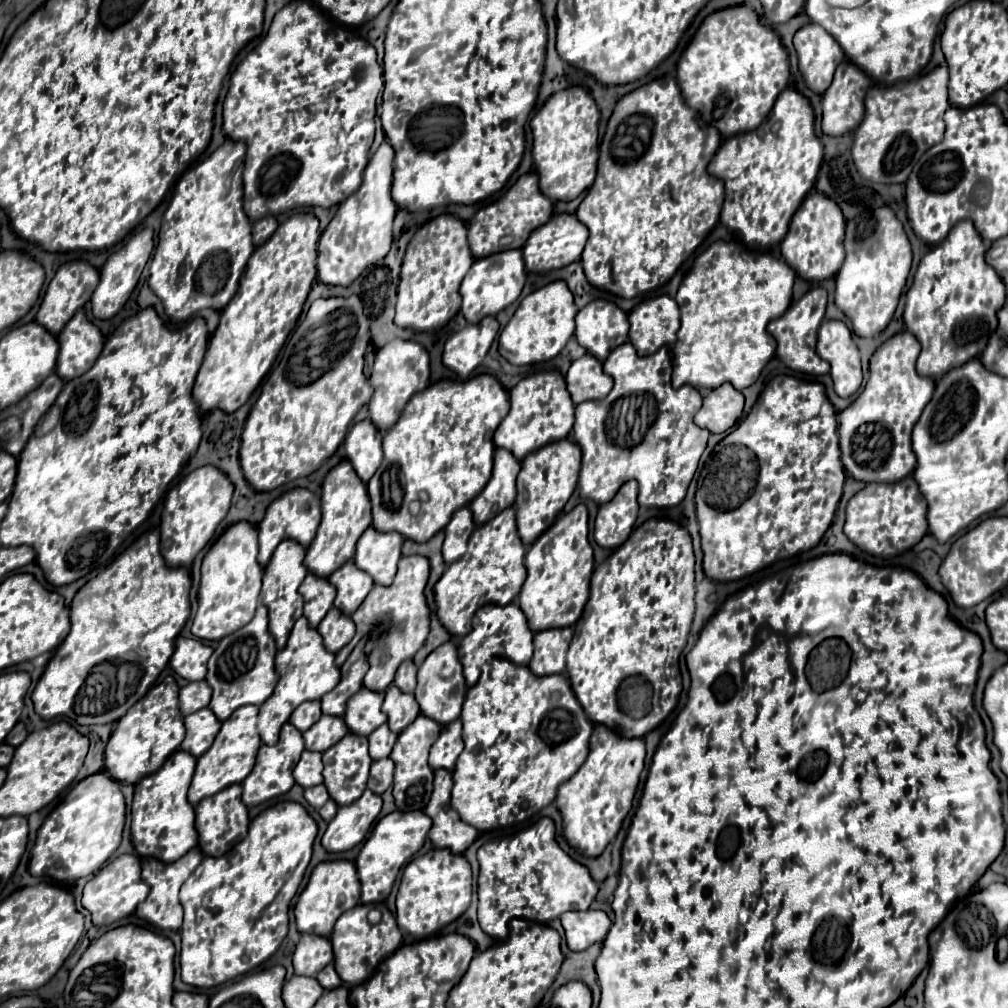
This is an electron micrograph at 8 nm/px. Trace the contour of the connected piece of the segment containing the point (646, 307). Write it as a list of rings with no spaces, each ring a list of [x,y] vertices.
[[[657,296],[657,298],[645,300],[639,306],[635,306],[628,320],[631,324],[628,334],[629,341],[635,346],[639,356],[649,356],[649,354],[655,354],[661,346],[675,344],[675,332],[679,330],[679,306],[669,296]]]

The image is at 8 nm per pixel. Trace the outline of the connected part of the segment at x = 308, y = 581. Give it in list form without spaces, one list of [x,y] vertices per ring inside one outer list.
[[[309,572],[299,586],[299,592],[305,598],[305,618],[309,620],[311,628],[317,628],[327,610],[333,606],[335,586],[327,578],[319,578]]]

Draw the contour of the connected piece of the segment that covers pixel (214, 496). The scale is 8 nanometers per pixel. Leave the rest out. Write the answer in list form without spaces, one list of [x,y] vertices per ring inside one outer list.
[[[203,466],[175,484],[165,498],[161,514],[161,554],[167,566],[191,566],[195,556],[215,534],[219,522],[227,516],[233,496],[233,484],[215,466]]]

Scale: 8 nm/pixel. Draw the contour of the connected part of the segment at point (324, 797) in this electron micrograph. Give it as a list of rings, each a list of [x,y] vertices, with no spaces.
[[[323,784],[311,786],[311,788],[305,790],[305,800],[307,800],[313,808],[321,808],[321,806],[329,800],[329,792],[327,792],[327,788],[325,788]]]

